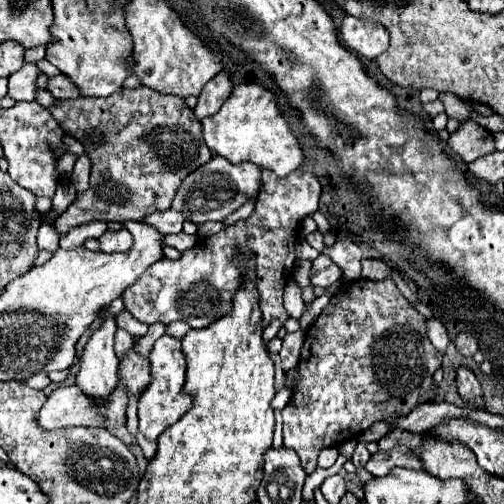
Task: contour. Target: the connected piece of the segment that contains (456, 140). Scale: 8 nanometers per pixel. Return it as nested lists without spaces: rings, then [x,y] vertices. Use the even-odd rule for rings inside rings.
[[[475,121],[461,123],[459,129],[455,133],[451,133],[447,143],[455,153],[461,155],[461,159],[465,163],[471,163],[471,161],[495,151],[493,133]]]

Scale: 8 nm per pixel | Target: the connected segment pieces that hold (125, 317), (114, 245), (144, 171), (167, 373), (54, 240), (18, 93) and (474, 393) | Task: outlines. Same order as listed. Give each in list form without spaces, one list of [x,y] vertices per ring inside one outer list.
[[[125,309],[117,315],[117,327],[129,331],[129,333],[135,335],[135,337],[143,337],[143,335],[147,333],[147,325],[145,325],[145,323],[139,323],[139,321],[137,321],[133,315],[129,315],[129,311],[125,311]]]
[[[127,229],[121,231],[105,231],[99,237],[101,243],[101,251],[105,253],[117,253],[117,251],[129,251],[133,245],[133,237]]]
[[[143,85],[137,89],[121,89],[115,95],[99,99],[57,99],[55,105],[49,107],[49,111],[65,133],[75,137],[79,143],[83,141],[85,153],[91,159],[89,189],[85,193],[79,193],[77,199],[55,221],[55,229],[61,235],[65,235],[69,227],[89,221],[143,221],[155,211],[167,211],[171,207],[175,191],[179,189],[179,183],[183,183],[183,179],[191,175],[191,171],[199,169],[213,157],[213,153],[203,143],[201,123],[195,119],[185,101],[177,95],[161,95]]]
[[[164,334],[153,345],[149,353],[151,361],[151,373],[153,373],[153,383],[145,389],[145,393],[139,399],[139,431],[145,435],[149,441],[157,441],[157,435],[161,435],[171,423],[175,423],[183,411],[189,411],[191,407],[191,395],[185,395],[183,385],[185,385],[185,355],[181,351],[181,341],[175,337]]]
[[[41,223],[39,235],[37,235],[37,245],[39,249],[49,249],[55,251],[59,247],[59,233],[53,229],[53,223]]]
[[[25,63],[15,75],[9,77],[9,97],[13,97],[15,101],[33,101],[35,97],[35,77],[37,77],[39,69],[33,63]]]
[[[465,365],[461,367],[455,367],[455,377],[457,377],[457,391],[463,399],[467,401],[477,401],[483,405],[483,399],[481,399],[481,385],[477,381],[477,377],[473,375],[473,371]]]

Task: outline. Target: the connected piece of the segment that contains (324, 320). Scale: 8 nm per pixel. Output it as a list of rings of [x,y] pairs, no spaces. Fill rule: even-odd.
[[[385,277],[381,281],[367,281],[367,279],[357,279],[357,281],[345,281],[339,291],[331,297],[329,305],[323,309],[323,313],[317,317],[317,321],[309,327],[309,331],[305,333],[305,343],[303,343],[303,351],[301,351],[301,361],[297,365],[299,371],[299,381],[295,385],[295,393],[291,395],[289,405],[281,411],[283,415],[283,447],[293,449],[299,459],[301,459],[301,467],[305,469],[307,475],[311,475],[317,469],[317,455],[321,449],[325,447],[339,447],[341,443],[345,443],[347,439],[359,437],[365,429],[369,429],[375,421],[385,419],[387,415],[407,415],[411,413],[415,407],[427,403],[427,401],[435,401],[437,395],[437,385],[433,383],[433,373],[441,367],[441,357],[437,355],[435,347],[429,341],[427,335],[427,319],[401,295],[401,291],[397,289],[395,281],[391,277]]]

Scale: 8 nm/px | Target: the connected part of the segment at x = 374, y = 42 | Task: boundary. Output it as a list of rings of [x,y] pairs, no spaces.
[[[347,15],[341,25],[341,37],[349,49],[367,59],[377,59],[389,47],[387,27],[371,23],[371,19],[355,19]]]

